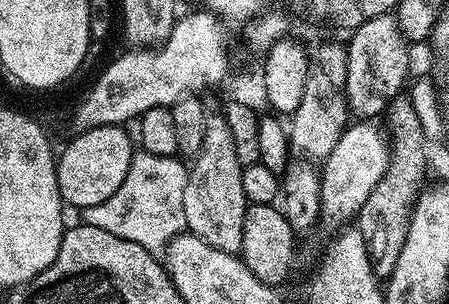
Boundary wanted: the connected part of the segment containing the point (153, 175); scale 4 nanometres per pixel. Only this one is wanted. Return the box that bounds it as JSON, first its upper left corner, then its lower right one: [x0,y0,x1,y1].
[82,150,188,253]

